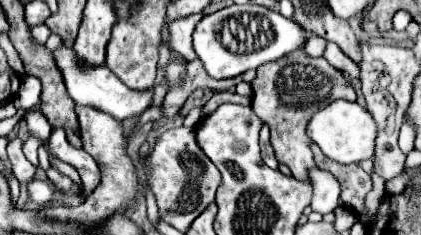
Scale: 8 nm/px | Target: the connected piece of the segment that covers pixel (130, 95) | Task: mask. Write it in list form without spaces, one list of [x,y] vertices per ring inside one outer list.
[[[65,42],[53,50],[53,60],[57,64],[57,68],[61,70],[63,78],[65,78],[65,86],[67,86],[67,92],[69,96],[77,102],[77,104],[87,104],[87,106],[93,106],[93,108],[99,108],[119,120],[127,120],[127,118],[133,118],[133,116],[139,116],[143,114],[149,104],[151,104],[151,96],[153,92],[147,90],[147,92],[135,92],[135,90],[129,90],[121,80],[115,78],[115,74],[105,66],[87,66],[87,64],[81,64],[79,56],[75,54],[73,46],[67,46]]]

